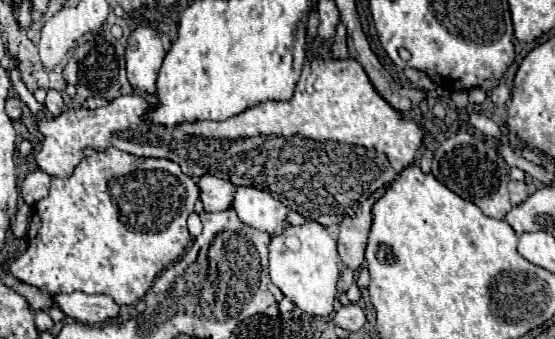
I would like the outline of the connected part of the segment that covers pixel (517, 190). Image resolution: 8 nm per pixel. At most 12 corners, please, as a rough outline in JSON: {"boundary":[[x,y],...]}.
{"boundary":[[510,180],[510,202],[524,202],[528,188],[524,182]]}

